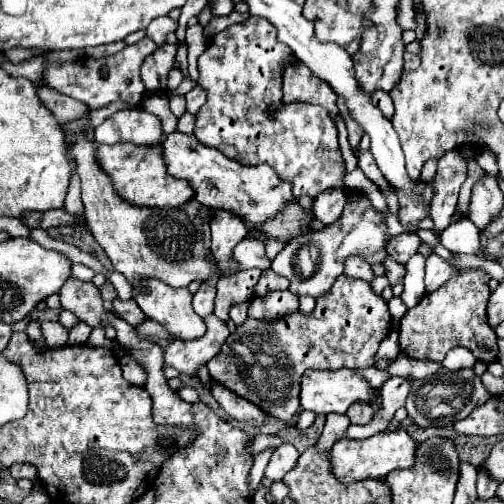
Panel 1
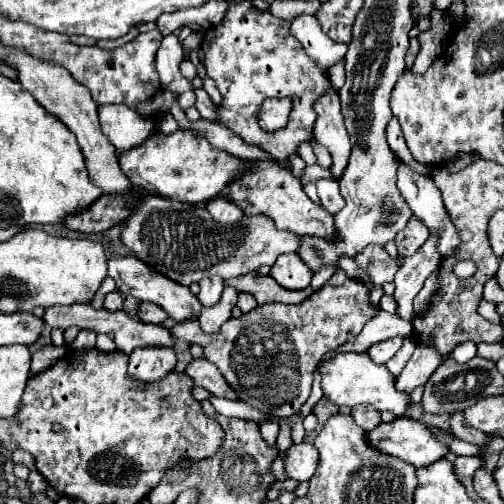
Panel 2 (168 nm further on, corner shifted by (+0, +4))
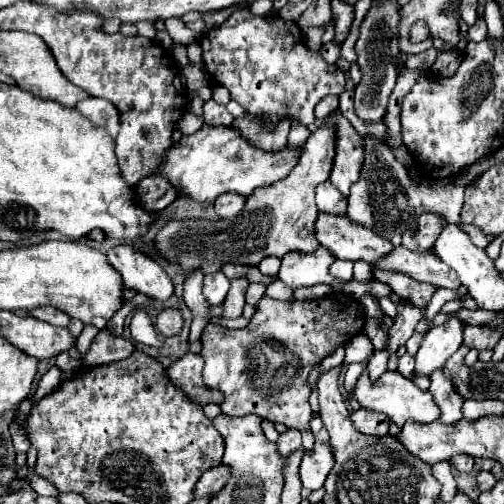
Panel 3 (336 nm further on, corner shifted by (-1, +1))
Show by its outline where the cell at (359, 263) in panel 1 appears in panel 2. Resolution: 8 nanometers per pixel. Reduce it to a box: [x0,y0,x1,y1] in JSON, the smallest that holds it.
[356,246,398,286]

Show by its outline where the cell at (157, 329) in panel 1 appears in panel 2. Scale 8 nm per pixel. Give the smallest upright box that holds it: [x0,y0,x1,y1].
[172,268,380,418]

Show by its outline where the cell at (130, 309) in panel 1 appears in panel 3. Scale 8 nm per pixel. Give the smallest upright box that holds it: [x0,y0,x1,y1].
[157,309,183,337]

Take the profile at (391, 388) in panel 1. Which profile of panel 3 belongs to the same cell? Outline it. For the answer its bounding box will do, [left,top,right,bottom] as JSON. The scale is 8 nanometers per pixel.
[415,315,463,375]

